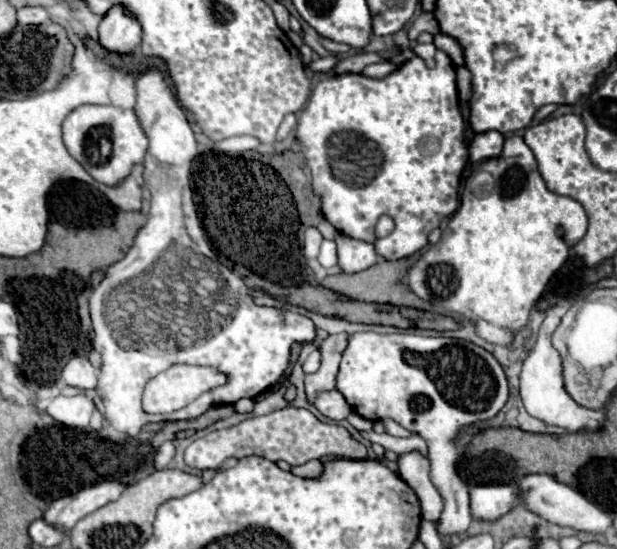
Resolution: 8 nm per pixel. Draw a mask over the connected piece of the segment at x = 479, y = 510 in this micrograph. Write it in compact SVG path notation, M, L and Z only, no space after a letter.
M480 485L470 489L472 517L494 521L518 503L516 485Z

